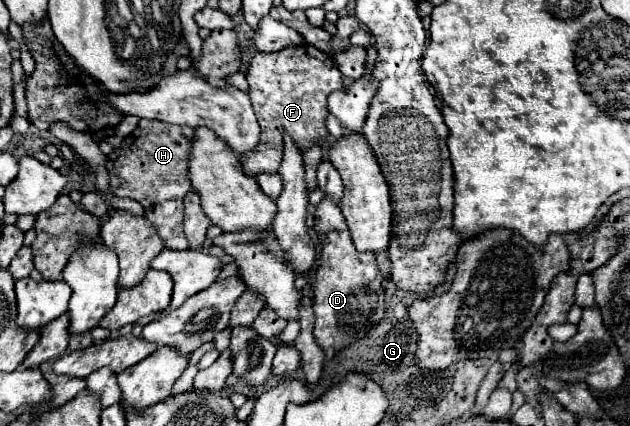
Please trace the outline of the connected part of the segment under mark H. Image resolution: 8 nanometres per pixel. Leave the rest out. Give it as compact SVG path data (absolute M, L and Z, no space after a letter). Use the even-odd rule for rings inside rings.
M141 120L137 128L107 156L107 172L111 188L121 198L133 198L145 206L145 214L169 250L189 250L183 234L183 198L191 192L189 156L195 128L175 126L159 120ZM175 202L175 210L165 214L163 204Z

